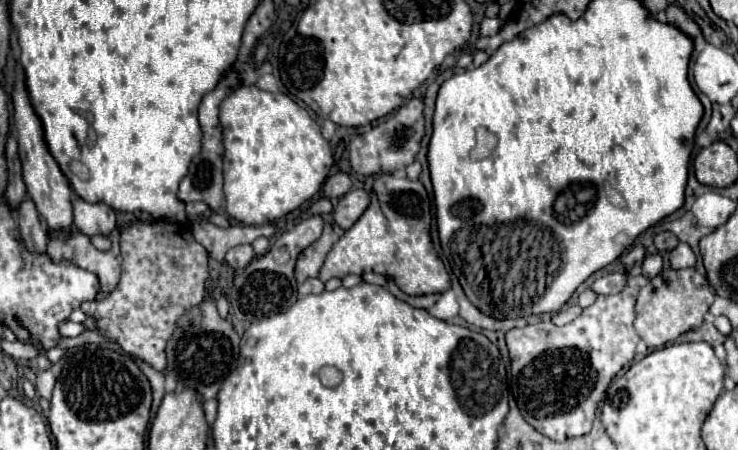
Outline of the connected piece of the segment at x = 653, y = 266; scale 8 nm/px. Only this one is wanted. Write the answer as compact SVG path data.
M656 253L656 255L648 255L642 263L642 275L644 277L656 277L658 273L662 271L662 257Z

